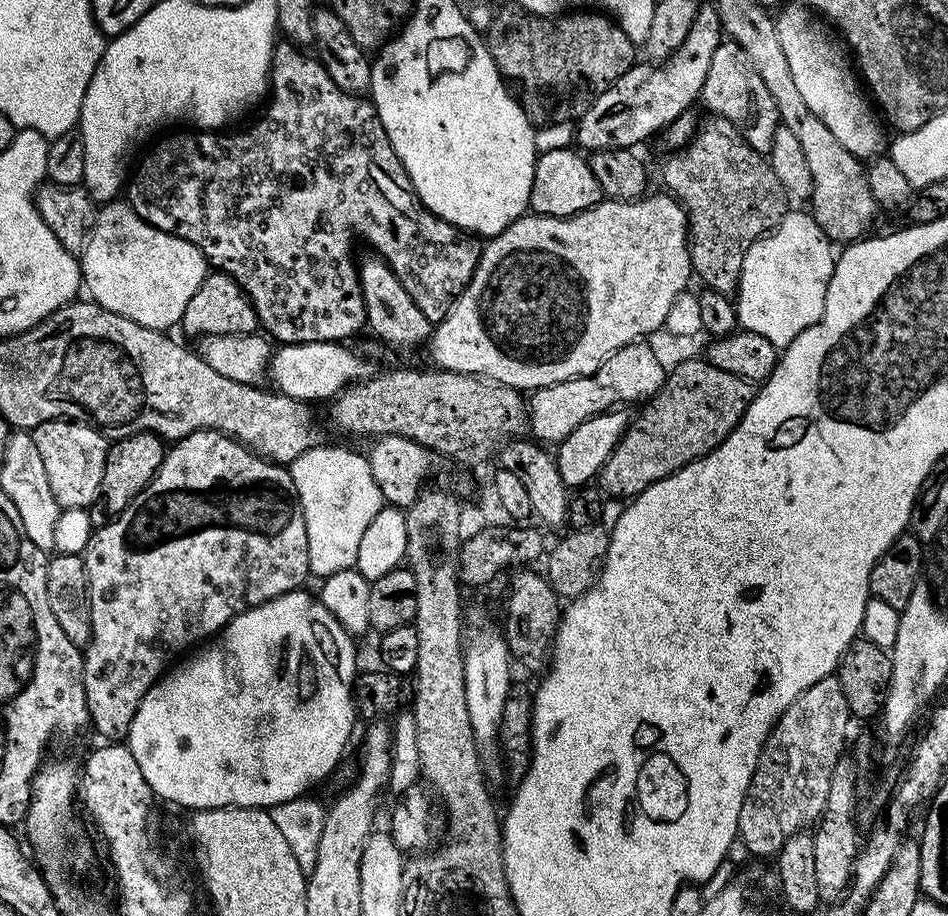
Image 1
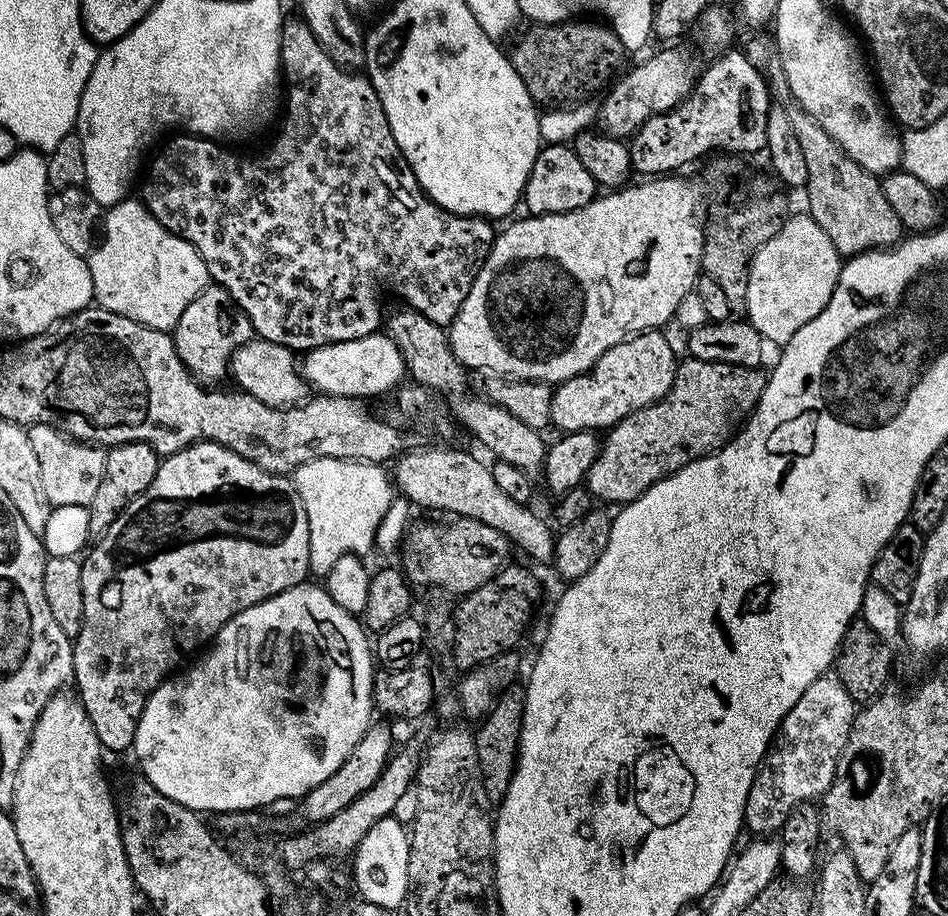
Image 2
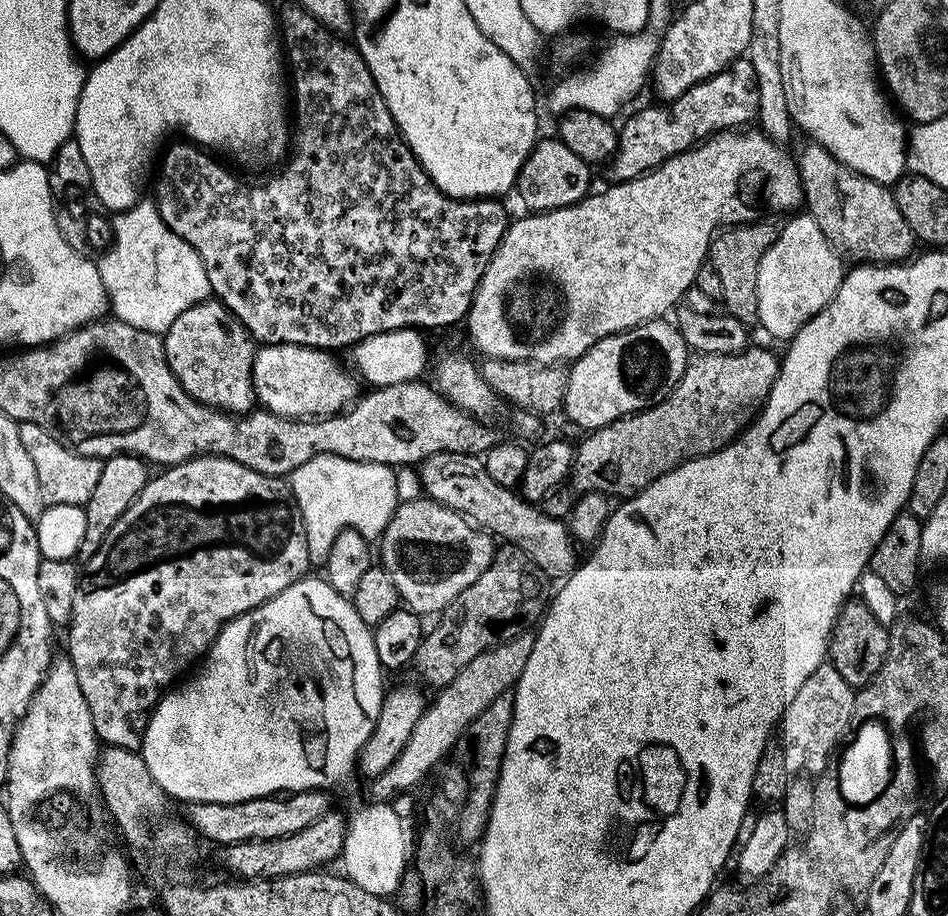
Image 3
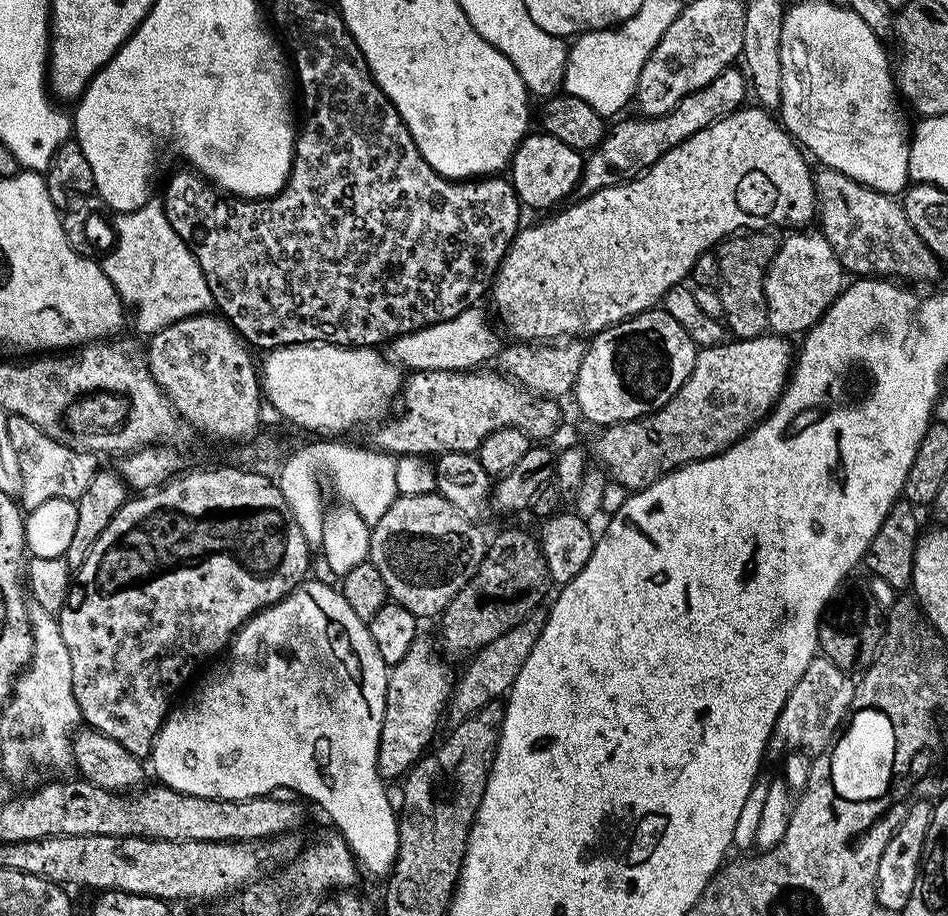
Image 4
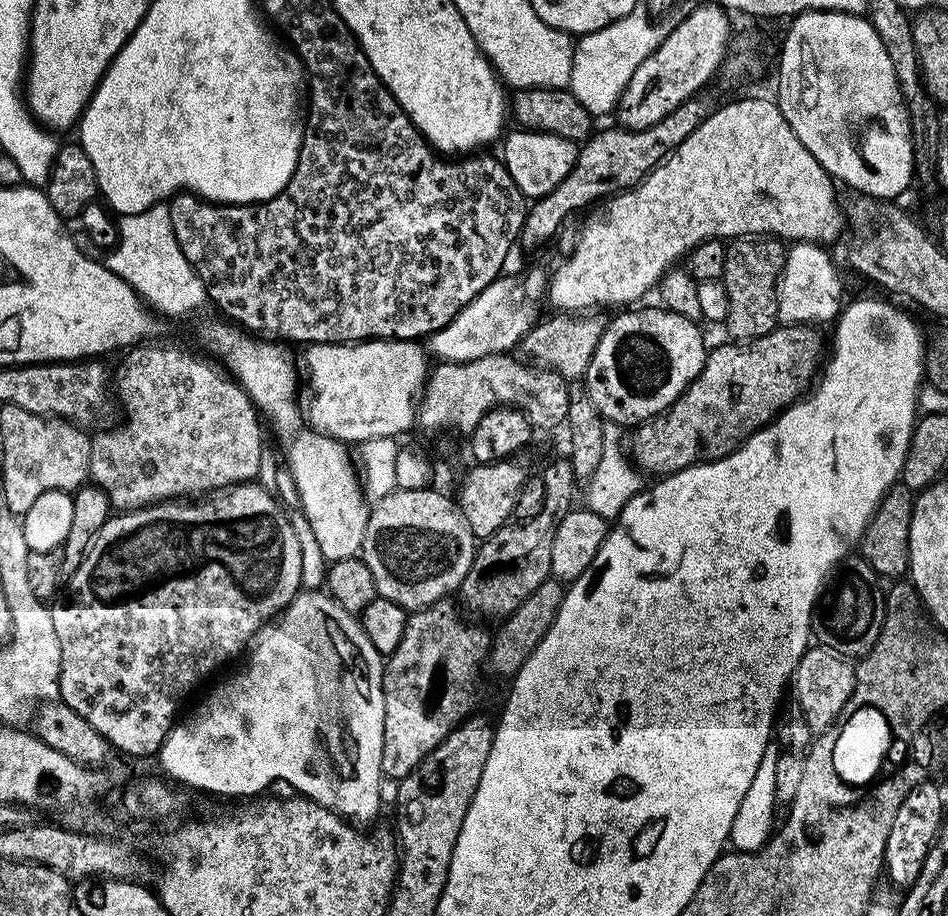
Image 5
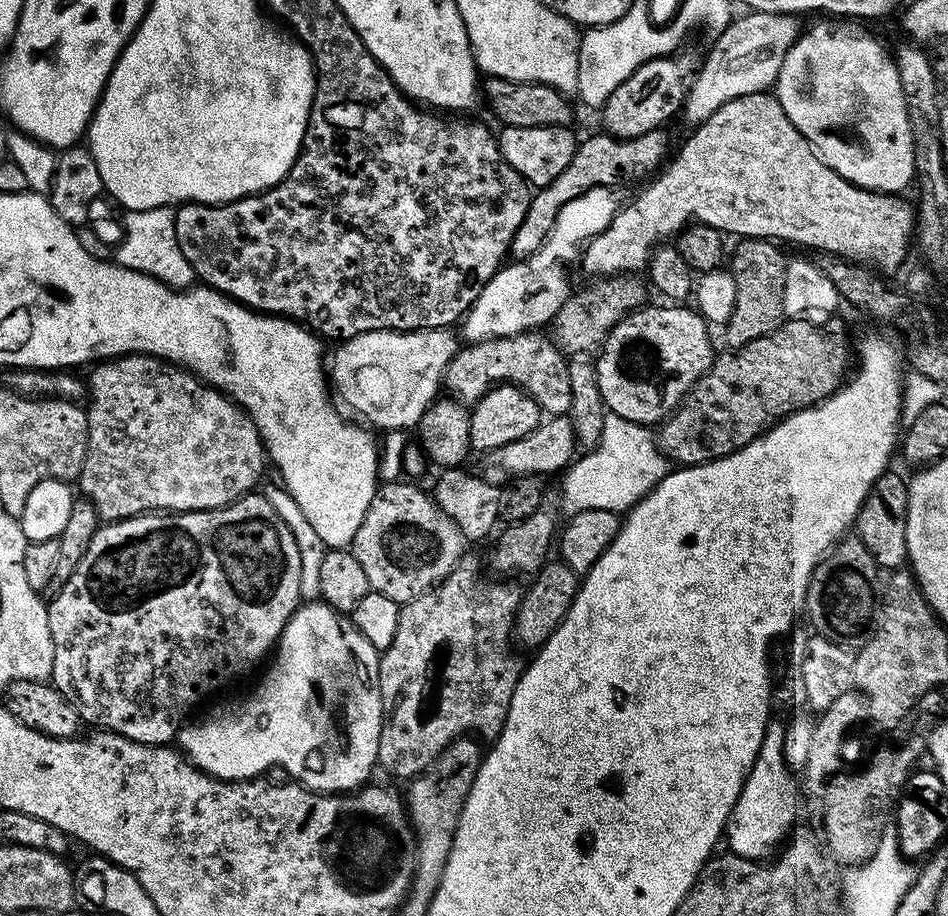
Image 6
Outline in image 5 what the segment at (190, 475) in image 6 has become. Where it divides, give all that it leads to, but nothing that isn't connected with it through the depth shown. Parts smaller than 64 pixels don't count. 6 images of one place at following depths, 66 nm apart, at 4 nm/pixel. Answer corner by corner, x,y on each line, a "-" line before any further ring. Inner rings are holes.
141,342
123,353
124,361
120,369
114,372
114,396
120,399
122,407
128,411
128,417
124,424
112,428
109,432
98,435
92,441
90,450
90,470
88,471
91,483
97,484
106,494
113,509
132,512
135,508
148,508
151,504
163,504
165,502
176,502
181,498
204,498
209,494
215,494
221,490
236,487
238,484
247,484
255,481
259,474
259,463
261,461
262,448
266,443
266,437
260,433
262,417
253,406
252,400
246,394
243,386
235,380
215,359
207,355
199,356
180,344
148,344
152,342

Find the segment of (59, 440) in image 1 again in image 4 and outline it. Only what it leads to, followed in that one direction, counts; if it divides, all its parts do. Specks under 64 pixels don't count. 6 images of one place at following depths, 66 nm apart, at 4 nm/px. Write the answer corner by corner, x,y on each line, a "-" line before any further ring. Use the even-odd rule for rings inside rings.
9,416
8,422
11,445
18,456
22,474
19,503
31,510
34,506
42,506
42,502
50,502
50,498
75,501
82,498
86,486
90,486
90,478
94,478
98,470
97,457
50,438
50,434
34,426
34,422
26,422
26,418
21,416

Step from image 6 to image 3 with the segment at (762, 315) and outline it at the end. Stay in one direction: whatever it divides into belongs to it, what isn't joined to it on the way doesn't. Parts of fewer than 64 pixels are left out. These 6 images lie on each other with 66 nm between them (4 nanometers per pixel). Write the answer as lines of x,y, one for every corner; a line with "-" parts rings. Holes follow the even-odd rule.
753,222
721,230
712,237
712,245
708,247
707,263
718,274
722,282
722,307
729,316
738,318
745,326
757,323
758,314
758,266
770,250
770,246
778,238
780,228
777,225

